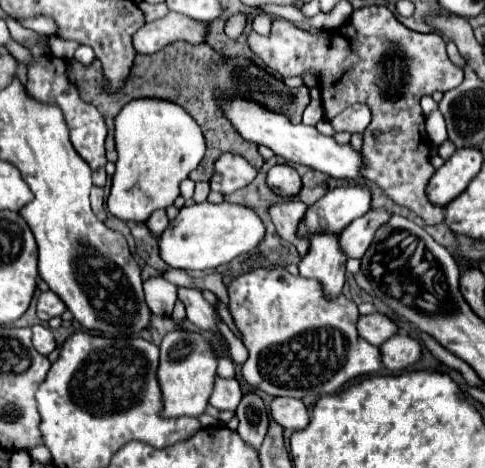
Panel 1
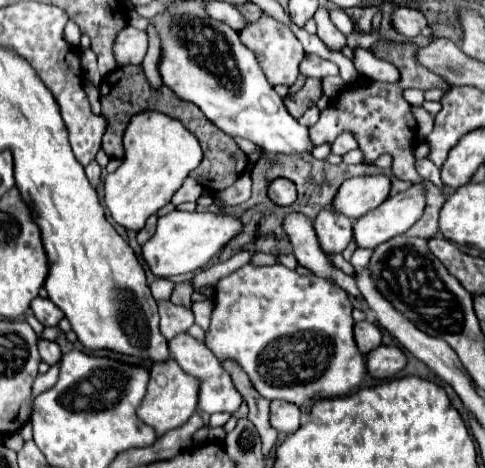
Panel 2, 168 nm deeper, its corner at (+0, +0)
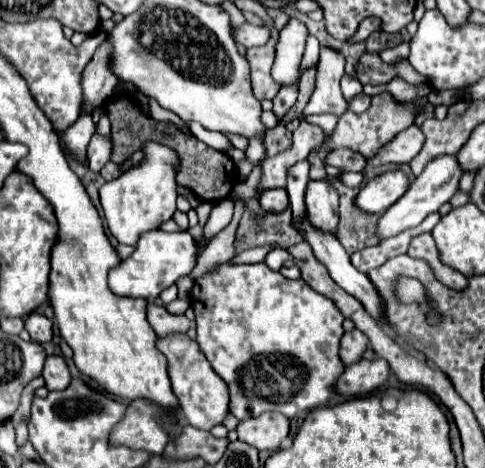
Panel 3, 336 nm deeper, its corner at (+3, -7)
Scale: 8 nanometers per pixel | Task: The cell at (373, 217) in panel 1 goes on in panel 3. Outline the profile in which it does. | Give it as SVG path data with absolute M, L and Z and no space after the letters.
M438 155L436 159L432 159L432 163L428 163L424 167L424 171L414 179L410 189L380 217L378 235L384 239L384 237L392 237L410 227L420 225L430 213L436 213L444 203L448 203L452 199L452 195L458 191L462 173L464 171L462 171L456 155Z

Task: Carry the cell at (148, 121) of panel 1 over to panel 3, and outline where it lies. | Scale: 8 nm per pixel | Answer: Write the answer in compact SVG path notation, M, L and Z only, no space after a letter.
M146 143L144 161L140 167L132 167L118 179L104 183L100 187L100 205L104 209L104 219L112 237L124 245L136 245L136 239L144 231L160 229L160 225L172 219L176 211L176 159L170 147L160 147L158 143Z

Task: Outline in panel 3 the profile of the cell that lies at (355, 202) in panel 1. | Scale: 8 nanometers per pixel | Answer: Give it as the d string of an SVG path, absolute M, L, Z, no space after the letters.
M402 169L386 171L360 189L356 205L368 213L384 213L408 191L408 185L408 175Z

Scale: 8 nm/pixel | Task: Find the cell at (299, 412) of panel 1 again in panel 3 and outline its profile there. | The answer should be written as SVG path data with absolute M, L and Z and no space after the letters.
M264 413L260 417L252 417L246 421L240 421L238 427L238 439L256 447L256 449L278 449L282 439L288 437L290 421L280 413Z

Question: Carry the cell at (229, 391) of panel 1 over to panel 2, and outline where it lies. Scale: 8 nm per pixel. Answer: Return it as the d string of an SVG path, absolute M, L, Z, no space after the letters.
M183 332L183 334L175 336L173 340L169 340L169 350L187 374L197 376L201 380L201 388L199 388L199 408L201 410L205 410L207 414L215 414L215 412L231 412L233 414L241 406L243 398L235 390L229 374L223 370L223 366L215 358L215 354L205 344L197 342L195 338L191 338L189 334Z

